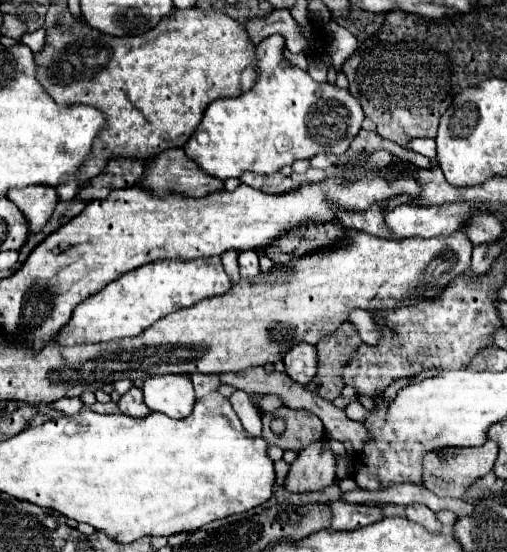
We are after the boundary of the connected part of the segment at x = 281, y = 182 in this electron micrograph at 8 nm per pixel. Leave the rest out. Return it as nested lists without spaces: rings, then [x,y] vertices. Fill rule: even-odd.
[[[245,172],[241,176],[241,182],[251,186],[251,188],[257,188],[261,192],[267,192],[267,194],[283,194],[283,192],[291,192],[291,190],[299,188],[297,182],[283,176],[281,172],[275,172],[269,176],[261,176],[261,174],[257,176],[255,172]]]

